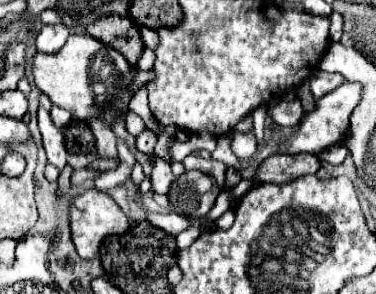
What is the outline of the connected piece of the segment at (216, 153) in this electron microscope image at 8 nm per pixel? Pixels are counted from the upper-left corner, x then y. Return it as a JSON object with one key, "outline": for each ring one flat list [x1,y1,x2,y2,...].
{"outline":[[229,132,229,134,225,134,225,136,221,136,221,138,217,138,217,148,213,150,213,154,211,154,211,158,213,160,219,160,219,162,223,162,225,166,233,166,233,168,241,168,241,164,239,164,239,158,233,154,233,150,231,150,231,146,229,146,229,142,233,140,233,132]]}

